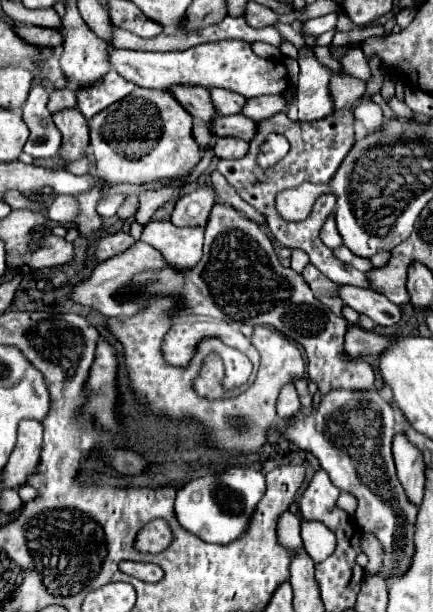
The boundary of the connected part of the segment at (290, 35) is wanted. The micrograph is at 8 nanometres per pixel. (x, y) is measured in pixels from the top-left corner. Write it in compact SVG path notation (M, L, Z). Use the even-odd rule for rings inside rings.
M276 22L273 26L280 32L284 39L291 42L296 48L306 45L302 34L296 32L291 25Z

